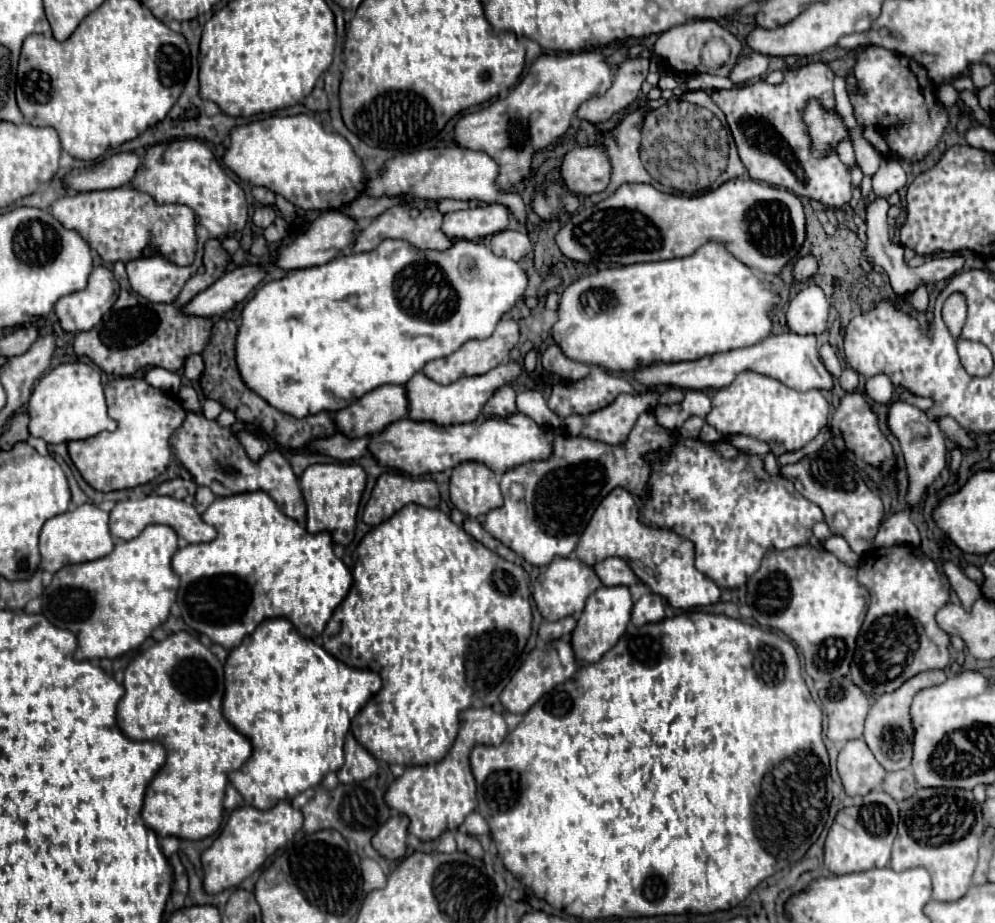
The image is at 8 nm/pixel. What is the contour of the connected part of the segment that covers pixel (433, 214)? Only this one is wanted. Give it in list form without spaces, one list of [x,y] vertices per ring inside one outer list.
[[[393,205],[389,207],[385,213],[381,213],[377,219],[373,219],[365,229],[361,229],[355,237],[355,243],[353,243],[353,251],[355,253],[363,253],[363,251],[373,251],[383,239],[403,239],[407,241],[409,245],[425,251],[425,249],[437,249],[437,251],[443,251],[443,249],[449,249],[451,247],[451,239],[441,231],[441,221],[443,221],[443,215],[437,211],[437,209],[423,209],[421,215],[417,219],[411,219],[407,215],[407,207],[405,205]]]

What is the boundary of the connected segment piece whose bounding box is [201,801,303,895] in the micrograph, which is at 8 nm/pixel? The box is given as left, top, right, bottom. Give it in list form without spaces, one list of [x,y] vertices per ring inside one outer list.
[[[281,801],[279,805],[259,811],[255,807],[239,807],[229,815],[227,825],[221,835],[213,841],[209,849],[201,853],[203,865],[203,889],[207,893],[219,893],[229,887],[237,887],[243,879],[255,873],[269,855],[273,855],[279,847],[283,847],[303,825],[303,815],[299,809],[293,809],[289,801]]]

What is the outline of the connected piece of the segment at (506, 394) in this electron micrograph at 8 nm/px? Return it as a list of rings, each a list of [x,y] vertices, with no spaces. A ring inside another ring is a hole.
[[[503,385],[499,387],[491,399],[485,403],[483,407],[485,415],[497,415],[497,417],[507,417],[511,413],[517,413],[517,405],[515,405],[515,389],[511,385]]]

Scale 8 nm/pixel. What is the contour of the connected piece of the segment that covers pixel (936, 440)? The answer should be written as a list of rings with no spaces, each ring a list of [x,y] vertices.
[[[891,405],[889,415],[887,415],[887,427],[899,439],[901,451],[903,451],[903,457],[905,457],[907,479],[909,479],[905,501],[907,501],[907,511],[909,511],[911,507],[919,505],[919,501],[925,495],[927,487],[933,485],[933,481],[939,477],[939,473],[947,465],[945,437],[941,433],[939,425],[935,421],[929,421],[927,415],[921,409],[913,407],[913,405]]]

